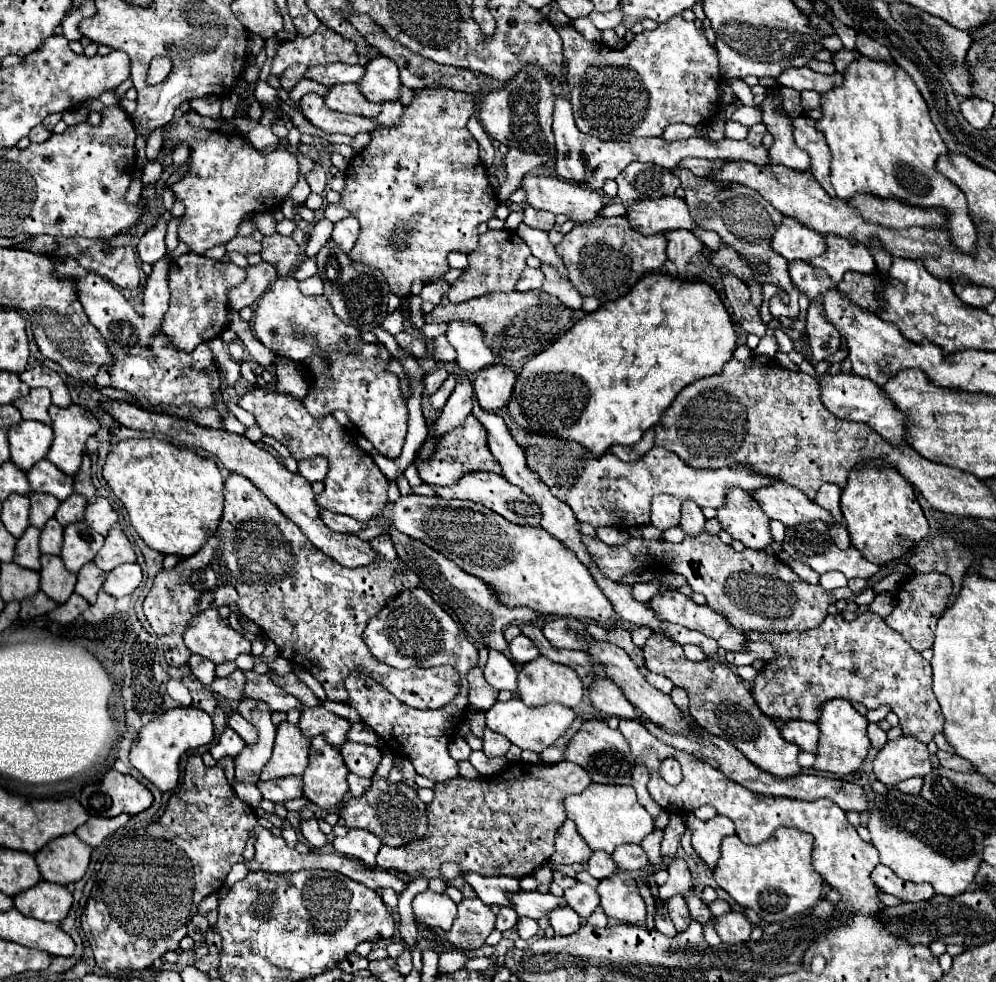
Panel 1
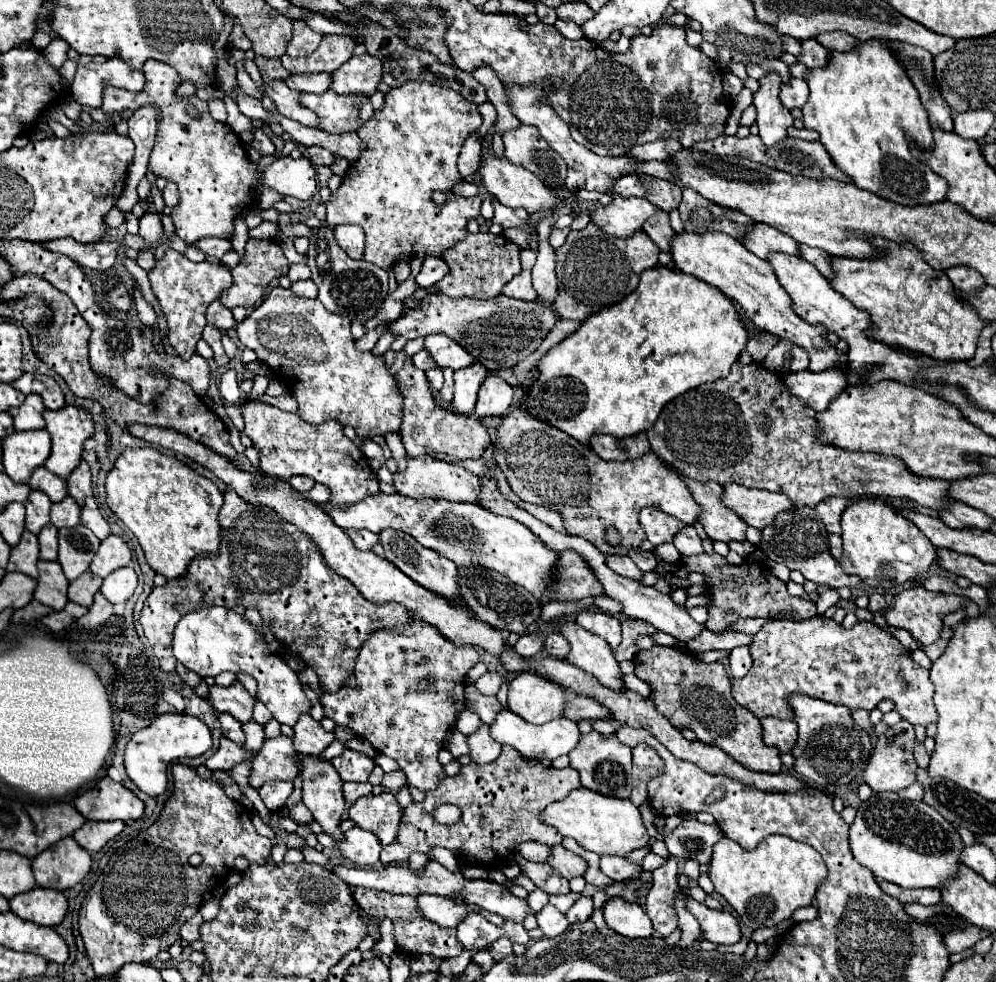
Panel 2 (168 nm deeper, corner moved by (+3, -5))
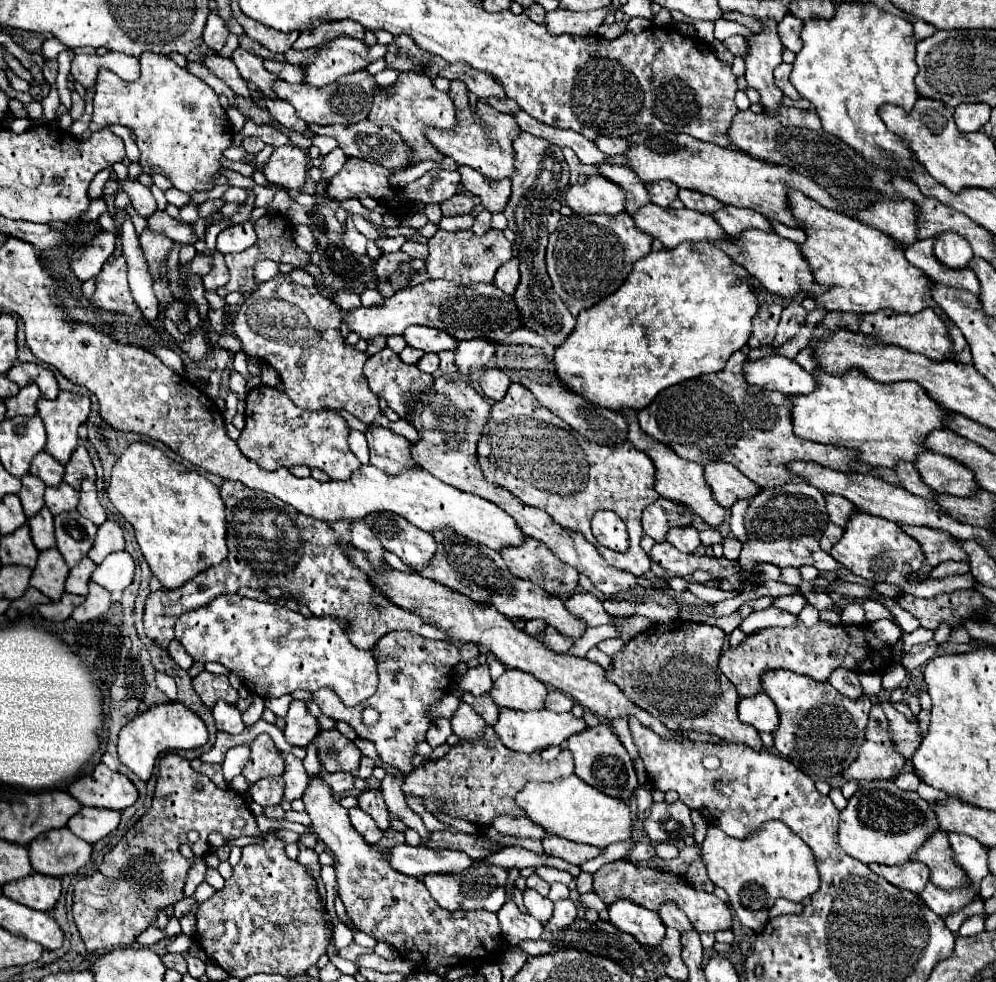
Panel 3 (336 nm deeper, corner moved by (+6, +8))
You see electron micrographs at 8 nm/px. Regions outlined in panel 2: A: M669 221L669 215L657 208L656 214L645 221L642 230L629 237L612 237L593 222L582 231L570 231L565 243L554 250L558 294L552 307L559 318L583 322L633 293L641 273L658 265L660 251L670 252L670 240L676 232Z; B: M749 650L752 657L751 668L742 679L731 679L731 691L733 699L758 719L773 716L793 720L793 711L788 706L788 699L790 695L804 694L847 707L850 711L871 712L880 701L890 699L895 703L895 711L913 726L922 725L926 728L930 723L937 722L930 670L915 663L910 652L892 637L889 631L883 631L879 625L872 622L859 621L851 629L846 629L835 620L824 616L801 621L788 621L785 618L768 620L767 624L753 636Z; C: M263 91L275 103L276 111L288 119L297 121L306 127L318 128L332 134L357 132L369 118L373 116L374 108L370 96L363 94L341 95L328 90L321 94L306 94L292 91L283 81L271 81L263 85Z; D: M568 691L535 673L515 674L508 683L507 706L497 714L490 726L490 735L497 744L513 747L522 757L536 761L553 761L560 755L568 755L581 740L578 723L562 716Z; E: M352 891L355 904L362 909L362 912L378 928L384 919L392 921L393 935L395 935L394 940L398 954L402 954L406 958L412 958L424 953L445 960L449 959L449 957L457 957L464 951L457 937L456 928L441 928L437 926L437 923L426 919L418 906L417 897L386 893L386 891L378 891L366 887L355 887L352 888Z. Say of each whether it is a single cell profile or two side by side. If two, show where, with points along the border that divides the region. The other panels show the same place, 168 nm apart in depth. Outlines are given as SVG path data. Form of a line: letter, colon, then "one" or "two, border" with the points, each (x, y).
A: two, border (641, 230), (652, 240), (660, 250)
B: one
C: two, border (300, 92), (299, 102), (316, 114), (318, 127)
D: two, border (506, 708), (527, 721), (537, 724), (562, 716)
E: one

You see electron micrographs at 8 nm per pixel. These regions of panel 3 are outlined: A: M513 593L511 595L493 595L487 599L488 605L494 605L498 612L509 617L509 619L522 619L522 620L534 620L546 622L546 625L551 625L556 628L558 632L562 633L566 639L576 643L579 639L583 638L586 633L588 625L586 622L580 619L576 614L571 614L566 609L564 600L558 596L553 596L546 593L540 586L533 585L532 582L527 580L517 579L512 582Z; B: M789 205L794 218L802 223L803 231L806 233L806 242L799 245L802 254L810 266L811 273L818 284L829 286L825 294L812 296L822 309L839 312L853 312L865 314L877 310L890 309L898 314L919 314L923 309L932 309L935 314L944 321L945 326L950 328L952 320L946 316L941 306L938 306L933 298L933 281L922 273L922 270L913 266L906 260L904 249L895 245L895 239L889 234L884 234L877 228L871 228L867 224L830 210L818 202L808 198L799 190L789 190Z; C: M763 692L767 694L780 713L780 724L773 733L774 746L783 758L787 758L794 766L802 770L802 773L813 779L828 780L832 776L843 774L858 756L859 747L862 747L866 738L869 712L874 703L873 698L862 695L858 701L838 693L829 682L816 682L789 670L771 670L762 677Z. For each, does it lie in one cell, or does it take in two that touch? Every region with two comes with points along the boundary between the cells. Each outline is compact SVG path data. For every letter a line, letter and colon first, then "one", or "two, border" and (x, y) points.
A: one
B: one
C: one

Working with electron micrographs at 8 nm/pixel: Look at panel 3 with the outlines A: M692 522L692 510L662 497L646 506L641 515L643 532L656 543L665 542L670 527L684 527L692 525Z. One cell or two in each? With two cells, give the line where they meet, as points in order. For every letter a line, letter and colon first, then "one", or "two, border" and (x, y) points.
A: one

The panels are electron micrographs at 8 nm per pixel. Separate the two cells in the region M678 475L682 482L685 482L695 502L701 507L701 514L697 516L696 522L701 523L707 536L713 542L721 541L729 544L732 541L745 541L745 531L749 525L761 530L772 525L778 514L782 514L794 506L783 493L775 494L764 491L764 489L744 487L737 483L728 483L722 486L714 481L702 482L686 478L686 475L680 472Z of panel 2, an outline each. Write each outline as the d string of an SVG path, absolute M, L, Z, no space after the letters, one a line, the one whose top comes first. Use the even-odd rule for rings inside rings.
M678 472L679 478L685 482L689 493L701 507L701 514L696 522L701 523L707 536L722 543L745 541L748 525L741 520L731 509L722 504L722 485L714 481L696 481L686 478Z
M737 483L722 486L722 504L738 515L746 525L758 530L772 525L778 514L794 506L783 493L775 494Z

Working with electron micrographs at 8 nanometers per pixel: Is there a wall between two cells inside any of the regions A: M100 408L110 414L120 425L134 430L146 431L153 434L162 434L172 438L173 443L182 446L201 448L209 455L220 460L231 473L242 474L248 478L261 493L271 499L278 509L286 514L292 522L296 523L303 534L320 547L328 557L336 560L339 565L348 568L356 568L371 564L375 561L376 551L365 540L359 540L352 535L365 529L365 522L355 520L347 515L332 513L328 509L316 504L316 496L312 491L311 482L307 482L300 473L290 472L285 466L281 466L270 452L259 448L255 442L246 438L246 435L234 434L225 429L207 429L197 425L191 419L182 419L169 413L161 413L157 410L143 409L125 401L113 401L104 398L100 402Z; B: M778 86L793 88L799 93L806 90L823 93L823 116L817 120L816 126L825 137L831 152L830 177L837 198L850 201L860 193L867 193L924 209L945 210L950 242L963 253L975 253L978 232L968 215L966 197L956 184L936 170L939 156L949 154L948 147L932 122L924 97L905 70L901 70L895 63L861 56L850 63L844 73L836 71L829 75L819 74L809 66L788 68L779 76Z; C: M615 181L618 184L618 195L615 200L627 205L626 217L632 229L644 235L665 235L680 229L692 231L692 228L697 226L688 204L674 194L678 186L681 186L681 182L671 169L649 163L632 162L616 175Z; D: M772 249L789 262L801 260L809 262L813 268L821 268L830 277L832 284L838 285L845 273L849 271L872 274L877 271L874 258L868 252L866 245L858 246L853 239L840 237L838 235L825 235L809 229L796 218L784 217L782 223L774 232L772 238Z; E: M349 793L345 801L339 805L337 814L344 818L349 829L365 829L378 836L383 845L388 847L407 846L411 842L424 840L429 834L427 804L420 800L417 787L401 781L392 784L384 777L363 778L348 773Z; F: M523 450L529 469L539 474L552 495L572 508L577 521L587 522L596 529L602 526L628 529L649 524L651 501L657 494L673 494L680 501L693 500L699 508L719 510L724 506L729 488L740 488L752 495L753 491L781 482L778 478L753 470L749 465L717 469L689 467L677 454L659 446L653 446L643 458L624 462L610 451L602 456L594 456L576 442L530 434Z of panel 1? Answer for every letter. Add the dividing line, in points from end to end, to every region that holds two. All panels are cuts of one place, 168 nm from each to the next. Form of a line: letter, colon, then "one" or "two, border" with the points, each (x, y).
A: two, border (319, 507), (319, 517), (333, 531), (349, 532), (351, 534)
B: two, border (843, 73), (842, 82), (823, 93)
C: two, border (673, 194), (662, 195), (654, 199), (643, 199), (627, 205)
D: two, border (825, 235), (826, 248), (824, 252), (814, 257), (809, 263)
E: two, border (371, 778), (370, 785), (366, 791), (357, 796), (348, 796)
F: one

